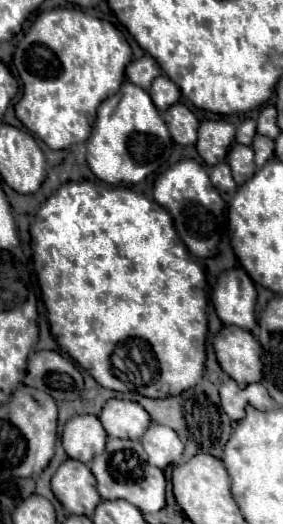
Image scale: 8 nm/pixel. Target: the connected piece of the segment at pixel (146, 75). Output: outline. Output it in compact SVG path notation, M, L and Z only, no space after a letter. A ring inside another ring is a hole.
M145 53L141 59L131 61L131 63L127 65L127 71L125 71L125 73L127 73L127 79L129 79L131 83L139 85L141 89L149 89L151 83L153 83L153 79L155 79L157 75L161 75L161 69L159 69L157 61L153 61L153 57Z

